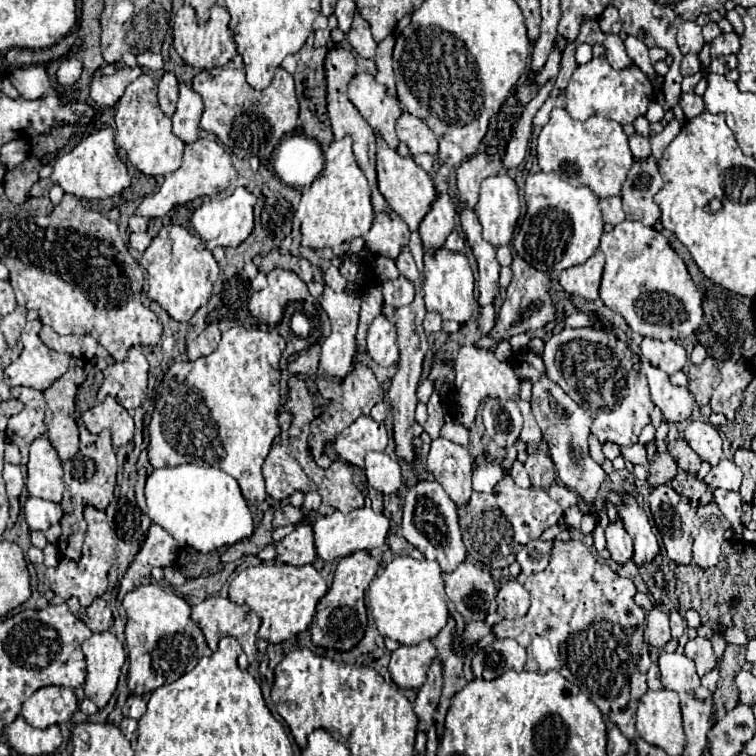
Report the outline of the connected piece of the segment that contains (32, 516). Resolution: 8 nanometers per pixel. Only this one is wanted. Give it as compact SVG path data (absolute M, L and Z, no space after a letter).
M30 497L24 505L24 515L26 515L26 523L32 531L34 529L48 531L52 525L56 525L62 519L62 509L58 503Z

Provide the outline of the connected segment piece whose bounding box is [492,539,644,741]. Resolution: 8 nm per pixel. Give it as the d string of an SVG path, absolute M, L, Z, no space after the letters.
M554 541L550 565L534 573L526 579L524 587L530 591L532 605L522 619L500 621L492 627L496 637L516 639L528 653L526 669L528 671L560 671L570 683L578 685L582 693L586 693L602 713L608 713L610 721L618 725L618 729L634 741L638 737L634 727L634 715L628 711L630 701L630 685L628 679L636 671L636 663L640 659L640 649L644 645L642 625L644 625L644 609L634 603L636 587L630 579L616 575L604 561L592 557L590 549L578 541Z

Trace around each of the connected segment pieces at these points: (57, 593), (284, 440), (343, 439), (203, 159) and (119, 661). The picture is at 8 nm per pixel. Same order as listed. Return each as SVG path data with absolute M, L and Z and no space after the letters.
M86 507L84 509L84 517L88 523L86 535L84 535L84 549L82 549L82 557L80 561L70 561L70 559L62 559L58 563L58 567L50 567L46 571L46 579L48 579L48 587L54 591L52 604L60 605L66 603L70 597L78 597L82 607L88 607L96 597L100 597L108 583L108 569L112 565L114 559L114 549L116 549L116 541L112 537L112 529L106 521L106 515L94 507Z
M290 413L278 415L278 425L282 429L280 441L270 449L262 467L266 479L266 493L276 501L284 501L296 491L300 493L316 491L316 485L306 477L300 463L290 455L290 445L288 445L290 421L292 421Z
M358 417L346 427L334 441L336 453L356 467L364 467L364 457L370 451L384 451L388 433L384 423L376 423L372 417Z
M198 139L190 145L186 145L180 169L166 175L160 191L154 195L148 195L138 205L136 213L142 217L148 217L148 219L150 217L164 217L172 207L176 207L180 203L188 203L198 197L204 197L204 195L222 193L230 181L230 167L232 167L232 161L230 161L230 155L224 151L224 147L220 147L216 141L210 141L210 139Z
M94 633L82 643L82 651L88 663L88 675L84 681L84 693L90 701L102 709L114 695L120 669L126 661L124 645L110 633Z

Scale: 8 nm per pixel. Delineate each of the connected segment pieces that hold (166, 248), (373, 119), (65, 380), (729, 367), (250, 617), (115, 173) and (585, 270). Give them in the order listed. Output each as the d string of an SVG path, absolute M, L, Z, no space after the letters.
M166 225L160 229L160 233L154 237L154 241L150 243L150 247L144 251L140 265L148 271L148 299L156 301L172 319L176 321L190 321L190 317L208 303L210 293L212 293L212 285L216 283L218 277L218 263L214 261L212 253L202 245L198 235L188 233L184 227L180 225Z
M366 71L354 75L354 81L348 85L348 97L360 115L368 121L368 125L372 129L378 129L382 139L392 149L396 149L400 143L396 137L396 119L402 115L398 99L390 97L390 93L386 93L386 87Z
M72 359L68 371L44 391L46 397L46 427L48 439L54 445L60 461L68 461L78 453L78 425L74 419L74 397L78 383L84 383L84 361Z
M730 359L722 361L719 370L722 374L722 381L714 389L710 407L712 407L712 413L722 413L722 415L726 415L728 421L732 421L736 409L742 403L742 393L748 387L748 383L752 381L754 373L748 363Z
M208 597L192 607L192 619L200 625L206 643L216 651L222 637L234 637L250 661L256 657L256 633L260 617L248 607L222 597Z
M104 127L84 137L70 153L64 153L56 161L50 179L58 183L64 189L64 193L72 193L84 199L108 199L116 193L122 193L130 185L130 177L126 165L118 157L112 127Z
M598 249L586 263L564 269L560 275L560 285L564 287L566 293L576 293L582 295L584 299L596 299L604 263L606 263L604 253Z

